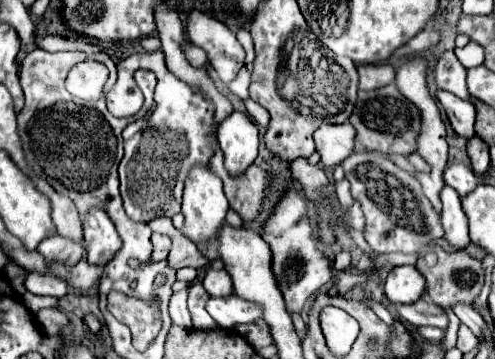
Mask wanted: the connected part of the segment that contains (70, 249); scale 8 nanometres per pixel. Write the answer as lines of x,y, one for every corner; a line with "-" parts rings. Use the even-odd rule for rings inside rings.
60,235
46,237
38,251
46,255
46,261
62,261
62,263
78,263
84,257
84,247
80,243
74,243
72,239
62,239

